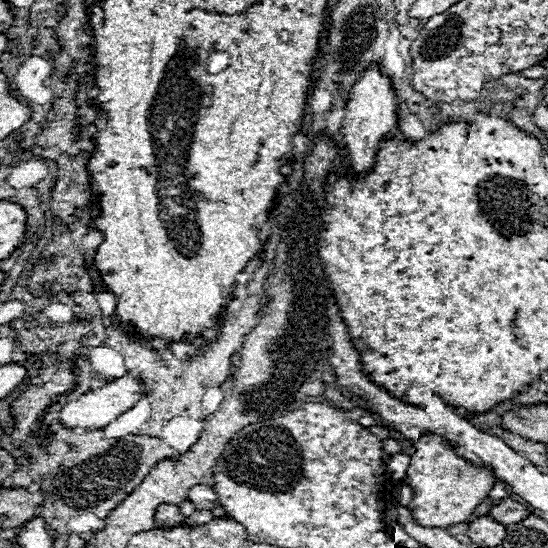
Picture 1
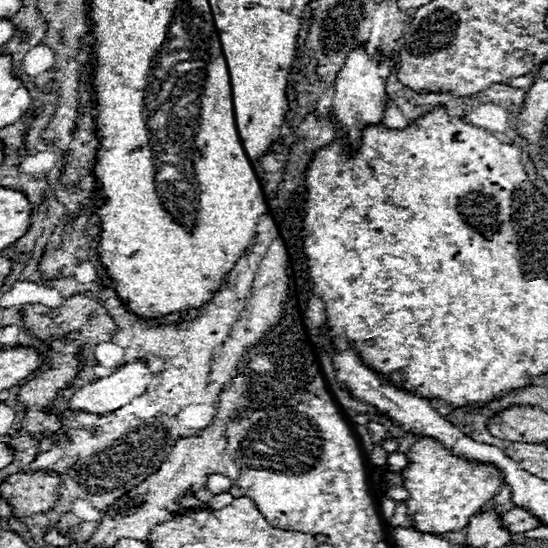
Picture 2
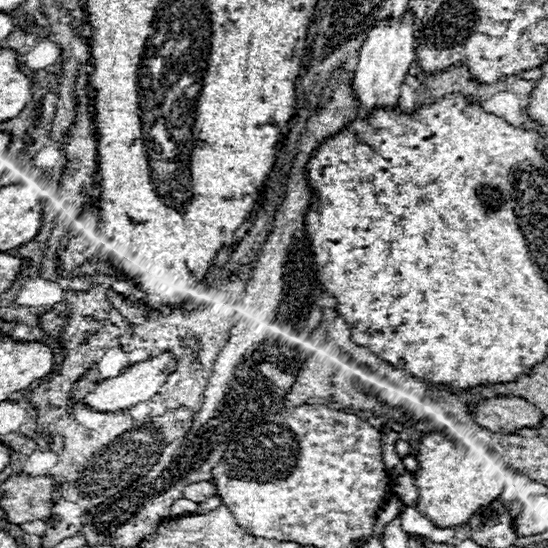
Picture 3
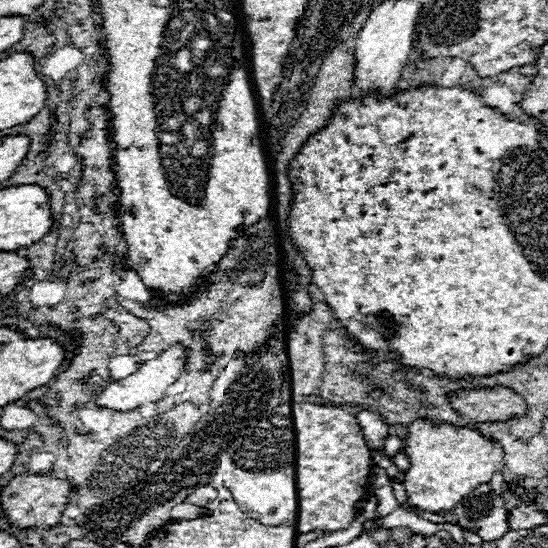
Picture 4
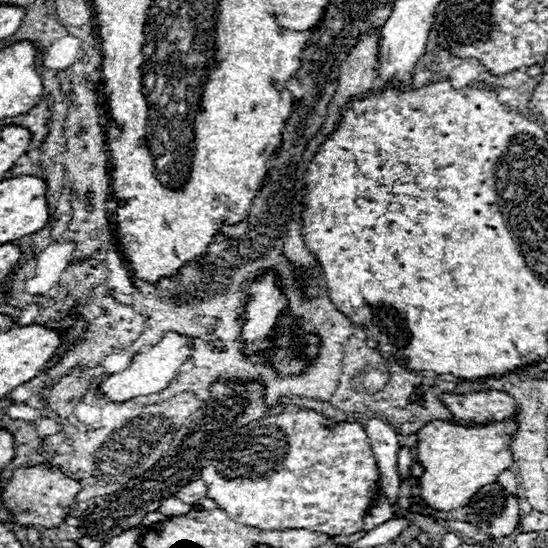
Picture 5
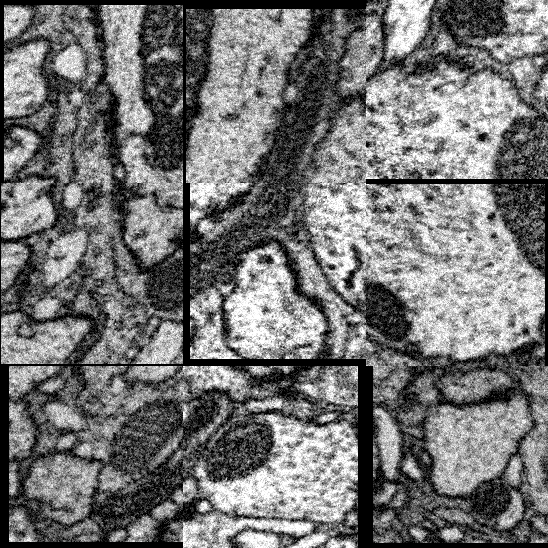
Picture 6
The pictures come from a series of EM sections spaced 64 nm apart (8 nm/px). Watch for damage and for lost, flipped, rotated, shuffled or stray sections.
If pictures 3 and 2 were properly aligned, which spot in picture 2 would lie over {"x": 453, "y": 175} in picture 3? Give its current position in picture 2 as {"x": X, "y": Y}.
{"x": 439, "y": 184}

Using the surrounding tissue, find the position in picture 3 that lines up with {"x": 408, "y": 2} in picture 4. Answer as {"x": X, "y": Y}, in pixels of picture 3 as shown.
{"x": 413, "y": 4}

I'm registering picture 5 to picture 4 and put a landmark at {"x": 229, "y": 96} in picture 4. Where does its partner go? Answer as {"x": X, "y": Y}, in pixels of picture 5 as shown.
{"x": 212, "y": 84}

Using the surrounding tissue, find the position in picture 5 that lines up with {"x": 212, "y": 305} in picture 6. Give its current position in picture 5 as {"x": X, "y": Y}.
{"x": 217, "y": 319}

